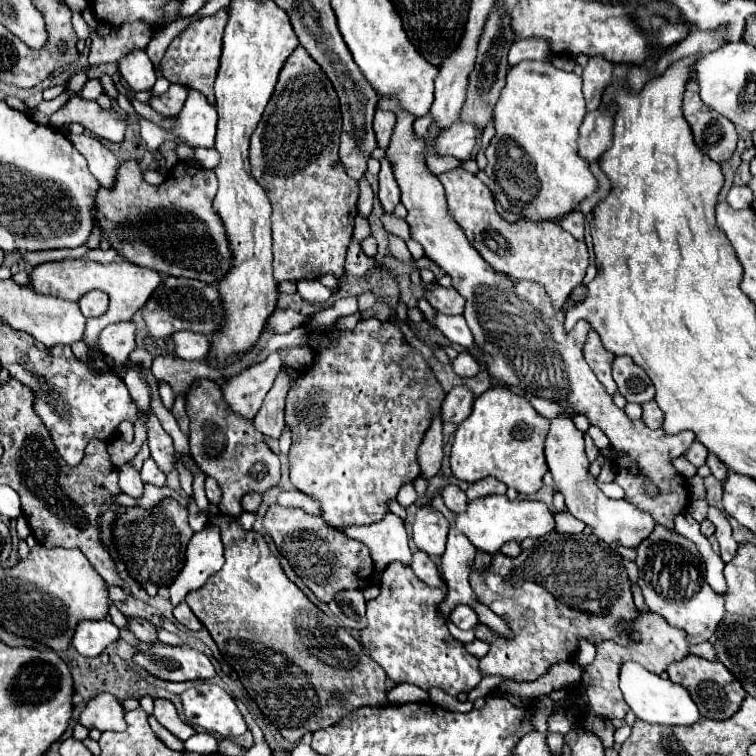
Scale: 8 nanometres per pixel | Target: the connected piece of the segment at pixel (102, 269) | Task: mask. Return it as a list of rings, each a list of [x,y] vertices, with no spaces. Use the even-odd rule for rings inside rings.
[[[79,258],[79,260],[57,260],[57,262],[45,262],[45,264],[33,266],[31,272],[29,272],[29,286],[37,294],[51,294],[51,296],[57,296],[57,298],[63,298],[63,300],[71,300],[71,302],[79,302],[79,298],[85,292],[91,292],[91,290],[103,290],[103,292],[109,294],[109,300],[111,300],[109,302],[109,310],[103,316],[99,316],[99,318],[89,318],[87,326],[85,326],[83,342],[87,344],[87,348],[91,352],[95,352],[93,344],[97,344],[97,336],[101,334],[101,330],[105,326],[109,326],[109,324],[131,320],[131,316],[139,308],[145,306],[147,298],[161,284],[161,280],[163,280],[161,274],[157,274],[155,270],[141,268],[137,264],[131,264],[125,258],[121,258],[117,262],[111,262],[111,264],[99,264],[99,262],[93,262],[93,260],[85,260],[85,258]]]

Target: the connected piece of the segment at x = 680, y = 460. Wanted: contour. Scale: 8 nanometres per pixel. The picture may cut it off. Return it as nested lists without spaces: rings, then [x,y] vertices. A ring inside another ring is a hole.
[[[680,456],[673,460],[673,466],[677,468],[677,472],[679,474],[683,474],[685,478],[691,478],[691,476],[695,476],[697,474],[697,468],[695,466],[691,466],[687,460],[685,460],[685,456]]]

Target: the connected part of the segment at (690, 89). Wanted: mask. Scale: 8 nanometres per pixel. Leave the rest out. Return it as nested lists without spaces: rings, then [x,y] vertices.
[[[693,80],[687,84],[685,90],[683,114],[691,124],[697,146],[707,156],[711,156],[711,160],[721,164],[731,158],[737,146],[735,124],[703,104],[703,100],[699,98],[699,86]]]

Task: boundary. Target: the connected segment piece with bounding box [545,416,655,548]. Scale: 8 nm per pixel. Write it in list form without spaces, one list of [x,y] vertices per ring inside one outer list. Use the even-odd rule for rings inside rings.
[[[557,416],[551,420],[551,430],[545,440],[545,460],[549,466],[549,472],[553,474],[553,482],[557,490],[565,496],[567,510],[583,520],[587,526],[593,528],[593,532],[611,546],[625,546],[625,548],[637,548],[649,532],[655,528],[653,516],[647,516],[647,512],[641,512],[635,504],[629,504],[627,500],[611,500],[607,498],[599,486],[595,484],[595,478],[589,472],[589,460],[585,456],[585,442],[583,432],[579,432],[569,416]]]

